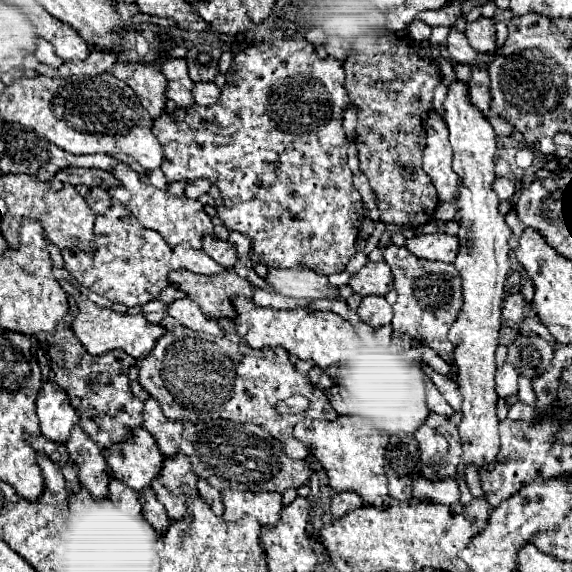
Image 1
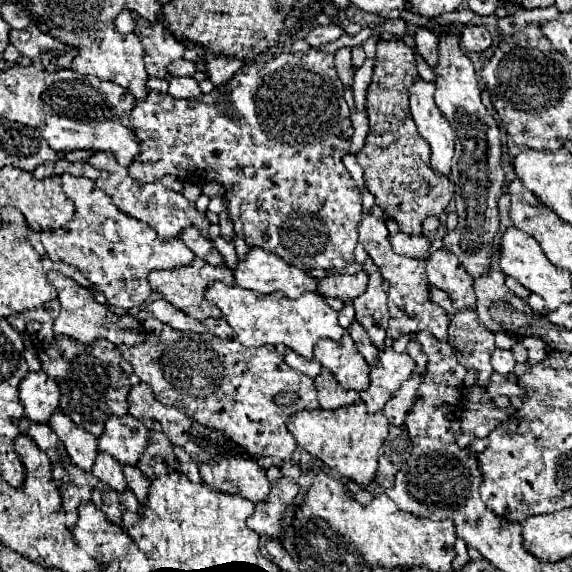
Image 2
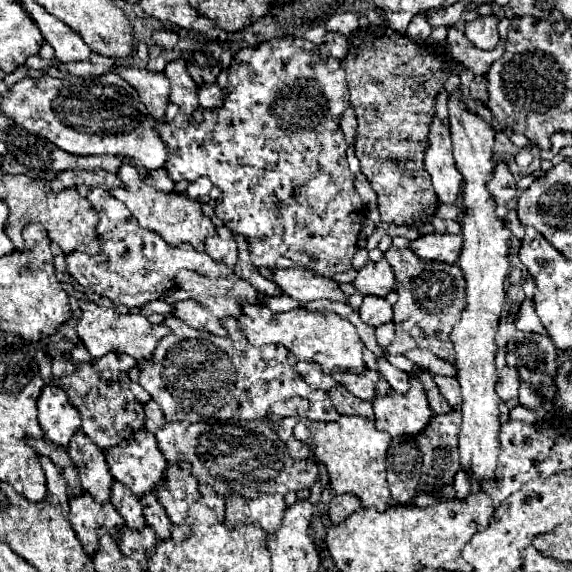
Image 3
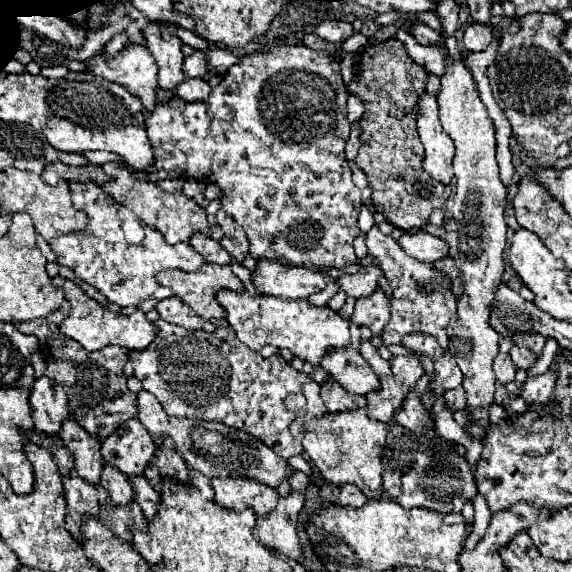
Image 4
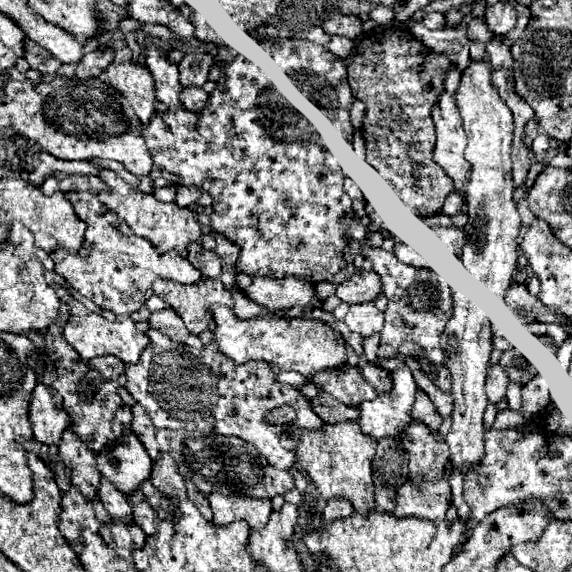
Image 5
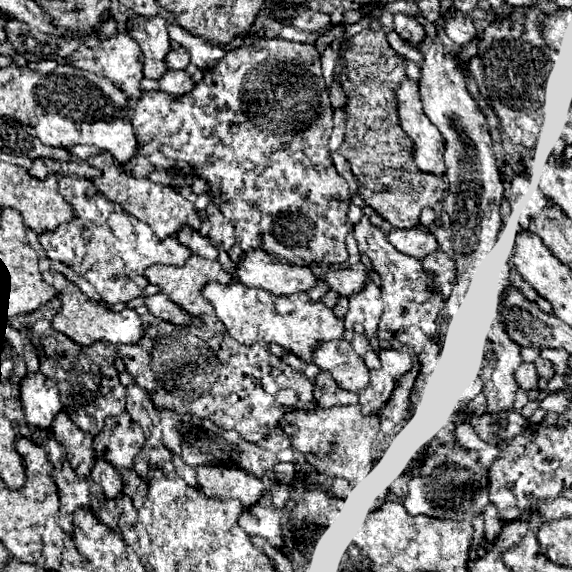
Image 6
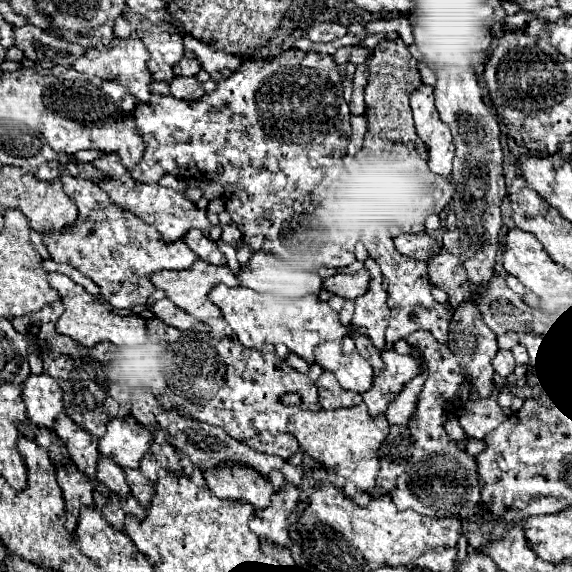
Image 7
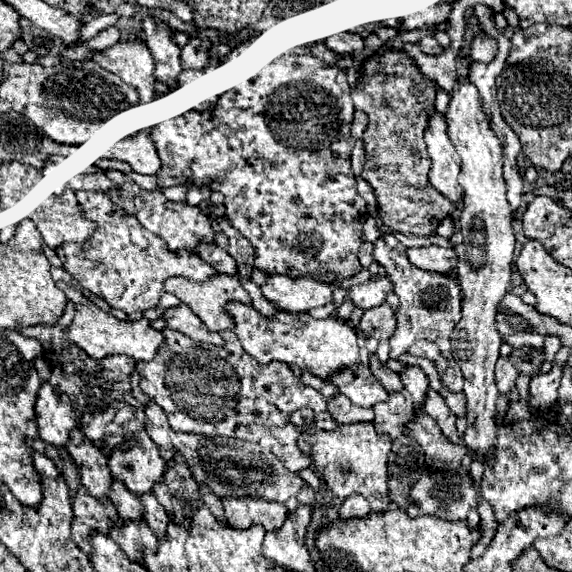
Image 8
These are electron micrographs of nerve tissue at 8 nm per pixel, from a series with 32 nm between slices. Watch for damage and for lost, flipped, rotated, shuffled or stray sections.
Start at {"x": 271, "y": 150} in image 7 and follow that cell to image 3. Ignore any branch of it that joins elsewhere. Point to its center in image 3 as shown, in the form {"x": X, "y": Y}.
{"x": 276, "y": 150}

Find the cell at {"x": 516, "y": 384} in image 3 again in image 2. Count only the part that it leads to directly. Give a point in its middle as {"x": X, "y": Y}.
{"x": 504, "y": 364}

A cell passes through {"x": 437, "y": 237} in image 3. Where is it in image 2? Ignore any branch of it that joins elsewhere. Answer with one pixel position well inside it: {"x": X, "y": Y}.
{"x": 414, "y": 247}

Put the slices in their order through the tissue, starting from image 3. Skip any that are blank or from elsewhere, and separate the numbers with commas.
3, 1, 5, 8, 4, 6, 7, 2

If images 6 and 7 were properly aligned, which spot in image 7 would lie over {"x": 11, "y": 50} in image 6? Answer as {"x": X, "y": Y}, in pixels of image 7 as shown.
{"x": 22, "y": 56}

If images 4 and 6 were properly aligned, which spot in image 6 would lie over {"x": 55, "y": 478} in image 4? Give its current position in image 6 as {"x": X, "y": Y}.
{"x": 49, "y": 475}

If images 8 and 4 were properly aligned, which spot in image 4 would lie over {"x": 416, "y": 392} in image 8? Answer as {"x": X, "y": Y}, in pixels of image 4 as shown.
{"x": 412, "y": 384}

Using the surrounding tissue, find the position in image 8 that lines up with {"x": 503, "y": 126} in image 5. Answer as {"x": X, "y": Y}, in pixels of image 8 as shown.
{"x": 493, "y": 155}

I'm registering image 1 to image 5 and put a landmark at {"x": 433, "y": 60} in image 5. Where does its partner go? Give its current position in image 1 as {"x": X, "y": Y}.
{"x": 421, "y": 70}

